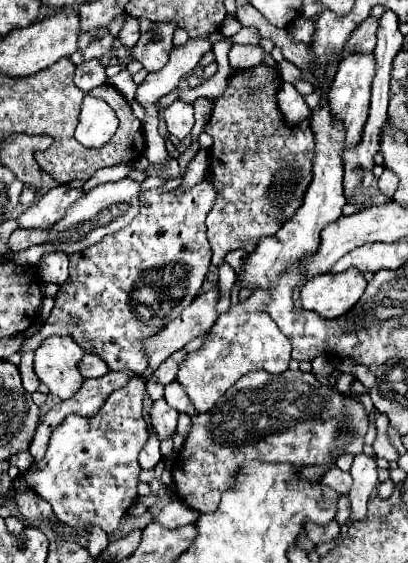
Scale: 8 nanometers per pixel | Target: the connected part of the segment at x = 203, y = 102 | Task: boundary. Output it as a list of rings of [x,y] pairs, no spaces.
[[[199,98],[193,103],[195,124],[191,131],[193,140],[197,140],[204,131],[206,116],[211,113],[213,101],[207,98]]]

